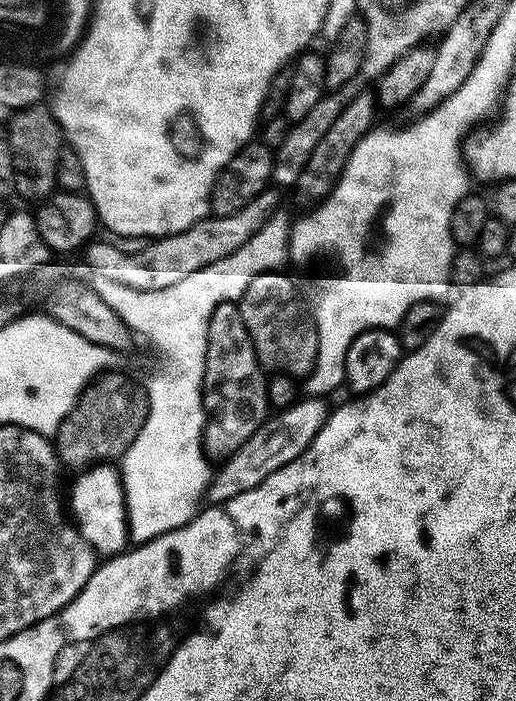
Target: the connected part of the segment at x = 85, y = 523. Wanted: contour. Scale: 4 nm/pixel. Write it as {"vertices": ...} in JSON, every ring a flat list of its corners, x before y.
{"vertices":[[92,466,81,471,72,484,70,512,80,529,80,535,97,553,119,554,129,543,128,514,124,506,124,485,120,473,112,466]]}

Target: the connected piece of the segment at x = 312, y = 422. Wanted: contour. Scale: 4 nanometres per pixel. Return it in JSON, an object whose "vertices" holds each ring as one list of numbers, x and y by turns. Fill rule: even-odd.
{"vertices":[[300,398,291,407,277,411,235,454,227,457,221,463,224,465,220,469,218,467,215,469,206,493,207,499,212,504,224,504,230,498,266,482,266,478,270,478,270,474,274,474,274,470,282,470,282,466,294,462,294,458,298,458,307,450,312,439,318,434,318,430,322,430,322,426,328,421,330,408,329,405,326,406,324,403,325,401,320,398]]}

